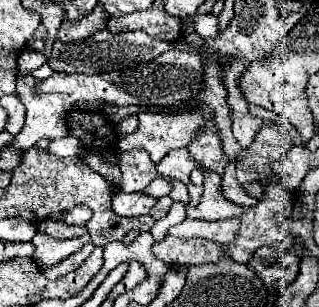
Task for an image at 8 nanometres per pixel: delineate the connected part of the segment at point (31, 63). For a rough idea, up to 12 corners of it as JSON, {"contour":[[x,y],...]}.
{"contour":[[24,50],[18,58],[20,72],[46,64],[44,52]]}

